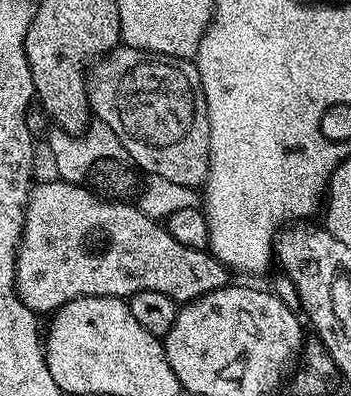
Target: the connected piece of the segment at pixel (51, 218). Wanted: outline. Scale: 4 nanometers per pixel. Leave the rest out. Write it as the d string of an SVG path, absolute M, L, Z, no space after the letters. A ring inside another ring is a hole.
M59 178L51 179L46 181L45 184L37 183L28 194L28 205L24 211L24 229L22 230L20 249L16 259L16 293L20 301L30 311L37 314L43 314L43 312L51 314L74 298L82 298L83 296L119 296L127 298L142 290L158 290L158 294L166 294L171 300L187 302L202 298L202 294L210 294L219 288L229 287L229 269L225 268L224 263L217 256L212 255L207 250L190 250L190 246L182 246L182 242L170 238L167 227L161 221L150 219L145 212L140 211L139 207L132 205L131 208L131 203L109 200L93 192L91 187L85 186L83 183L69 184L68 181Z

